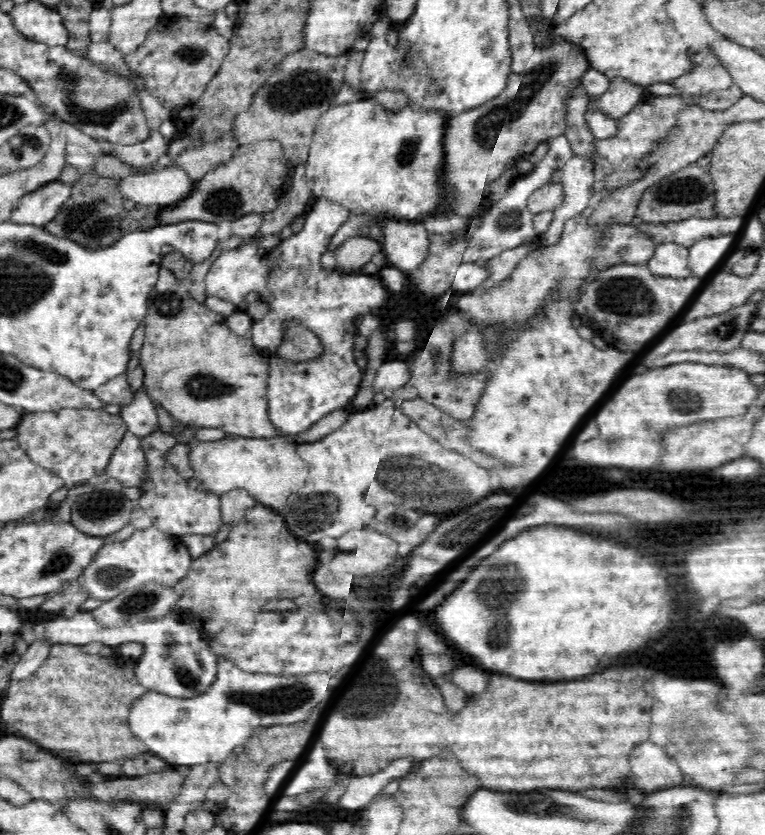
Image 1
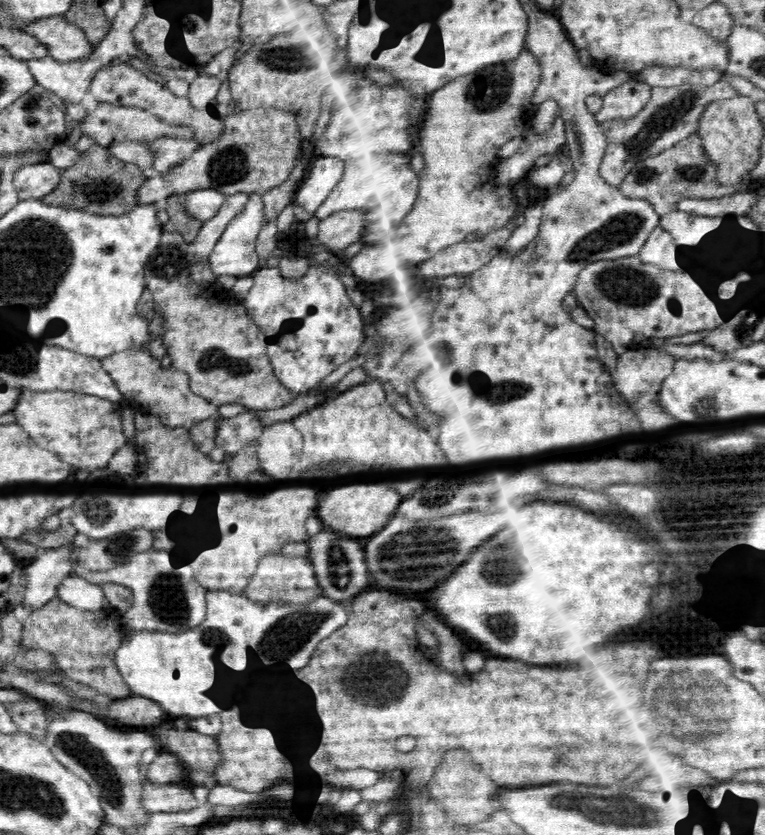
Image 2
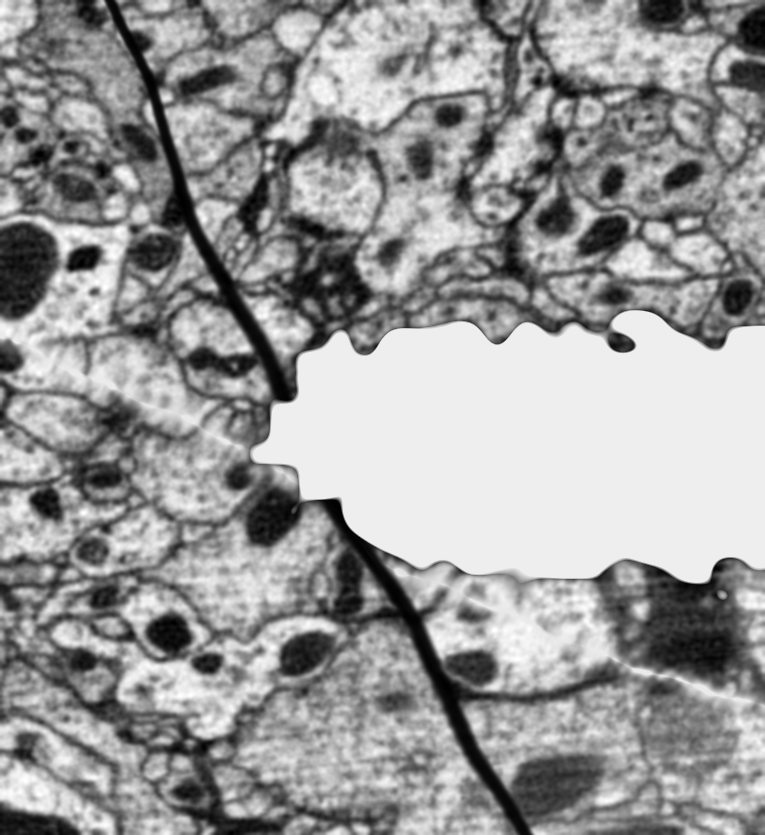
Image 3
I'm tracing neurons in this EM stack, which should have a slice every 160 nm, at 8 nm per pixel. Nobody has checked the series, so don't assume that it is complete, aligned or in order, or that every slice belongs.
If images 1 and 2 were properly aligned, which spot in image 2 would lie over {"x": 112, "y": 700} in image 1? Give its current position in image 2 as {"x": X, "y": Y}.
{"x": 111, "y": 649}

